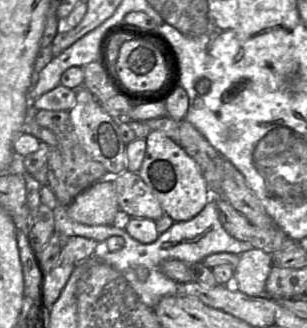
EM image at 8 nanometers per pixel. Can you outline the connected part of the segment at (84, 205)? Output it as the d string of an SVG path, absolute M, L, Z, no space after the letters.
M112 177L97 181L78 194L66 208L67 215L86 225L111 225L120 210Z

